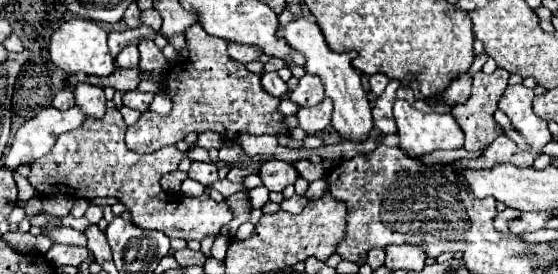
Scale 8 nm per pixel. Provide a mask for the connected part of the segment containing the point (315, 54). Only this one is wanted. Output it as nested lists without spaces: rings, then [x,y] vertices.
[[[304,16],[288,22],[286,26],[278,26],[276,36],[280,36],[290,48],[294,48],[306,56],[306,72],[308,74],[318,74],[322,78],[326,96],[332,98],[332,102],[334,102],[334,112],[332,112],[334,130],[346,140],[364,142],[372,130],[372,116],[370,116],[370,102],[360,84],[360,74],[352,66],[352,60],[356,58],[356,54],[354,52],[344,52],[344,54],[332,52],[326,44],[318,24],[312,18],[304,18]]]

